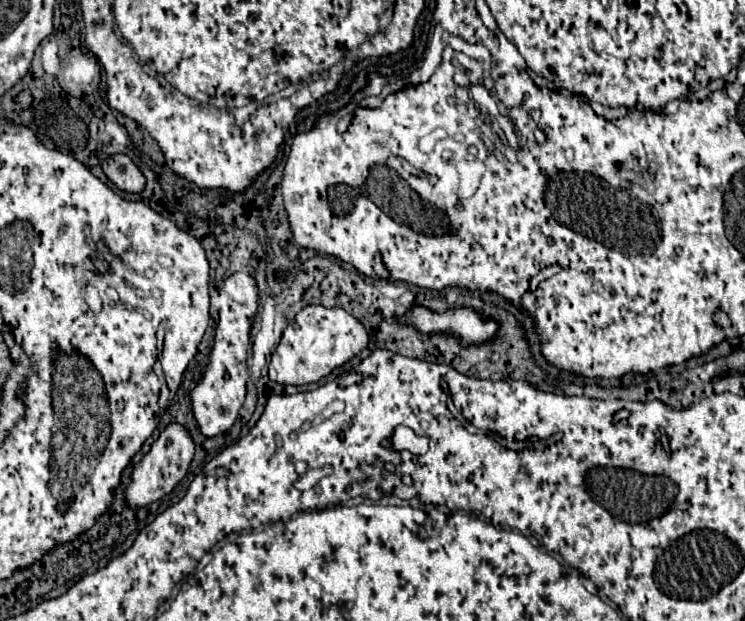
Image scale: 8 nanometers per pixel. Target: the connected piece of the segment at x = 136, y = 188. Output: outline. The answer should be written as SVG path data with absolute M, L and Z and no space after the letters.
M113 154L103 162L103 172L107 178L125 192L143 192L145 176L139 166L127 154Z

